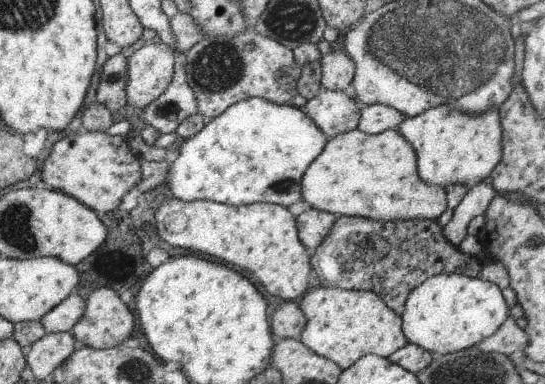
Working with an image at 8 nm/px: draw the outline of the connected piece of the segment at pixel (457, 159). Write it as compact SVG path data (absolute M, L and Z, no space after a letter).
M447 104L430 107L413 117L406 117L396 130L415 148L418 176L427 183L440 185L464 184L468 189L490 176L500 162L503 152L503 130L501 129L499 106L492 105L479 113L467 113Z

